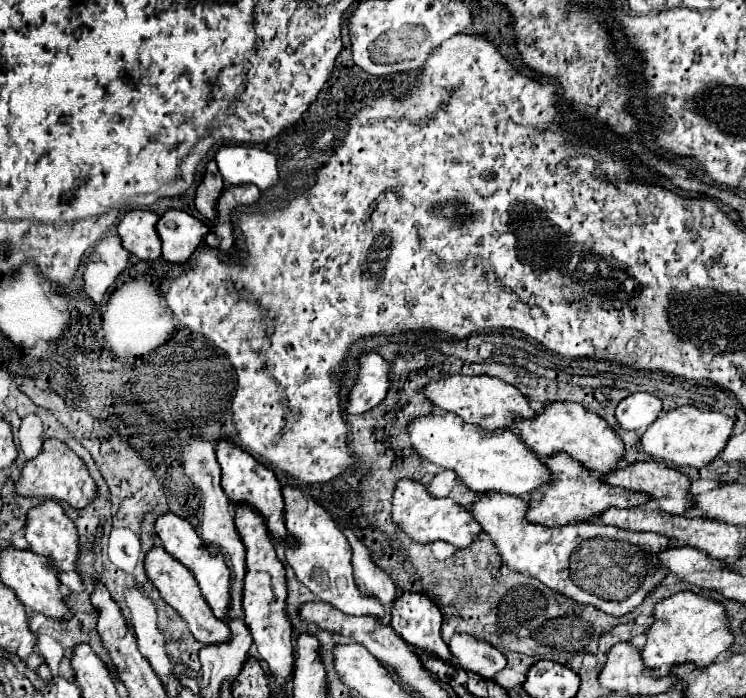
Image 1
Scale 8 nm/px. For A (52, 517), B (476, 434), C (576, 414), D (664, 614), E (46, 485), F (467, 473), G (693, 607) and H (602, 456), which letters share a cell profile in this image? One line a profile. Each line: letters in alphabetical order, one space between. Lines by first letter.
A
B F
C H
D G
E

